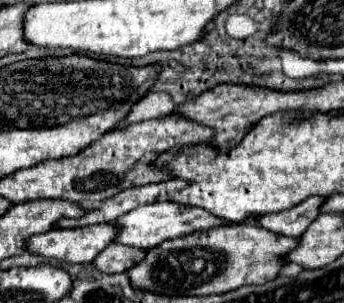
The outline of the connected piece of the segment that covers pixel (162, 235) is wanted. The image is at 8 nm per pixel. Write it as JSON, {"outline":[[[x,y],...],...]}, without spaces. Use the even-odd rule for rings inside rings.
{"outline":[[[155,202],[155,204],[143,204],[139,208],[133,208],[131,212],[119,216],[117,222],[119,224],[119,236],[115,236],[115,244],[123,244],[123,246],[135,246],[135,248],[153,248],[157,244],[161,244],[163,240],[171,240],[171,238],[179,238],[185,234],[191,234],[195,230],[207,230],[213,226],[221,226],[227,224],[225,220],[219,220],[215,216],[211,216],[209,212],[203,212],[201,208],[191,208],[191,206],[181,206],[175,202]]]}

